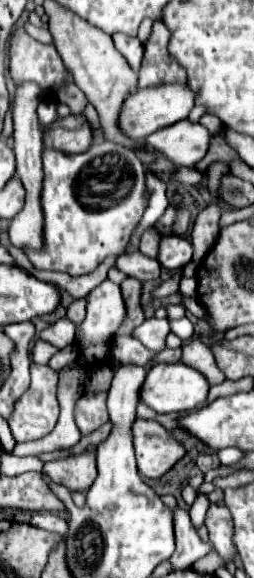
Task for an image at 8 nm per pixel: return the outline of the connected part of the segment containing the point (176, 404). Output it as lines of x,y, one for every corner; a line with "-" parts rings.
174,363
174,365
158,365
152,367
146,375
146,381
140,389
140,399
154,409
156,413
174,413
174,411
192,411
196,409
200,403
206,401
210,391
210,383
208,379
194,367
188,367
184,363

